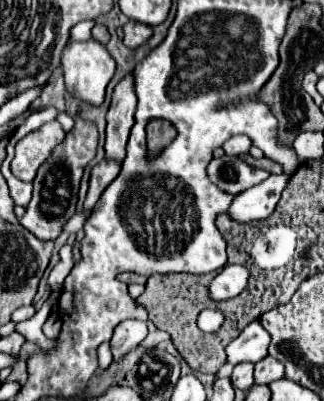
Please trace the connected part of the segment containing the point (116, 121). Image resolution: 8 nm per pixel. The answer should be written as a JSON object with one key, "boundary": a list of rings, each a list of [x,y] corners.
{"boundary":[[[127,74],[115,86],[111,108],[107,112],[107,140],[105,140],[107,158],[119,160],[119,162],[125,158],[125,146],[127,146],[129,130],[133,126],[135,108],[137,108],[135,78],[133,74]]]}

